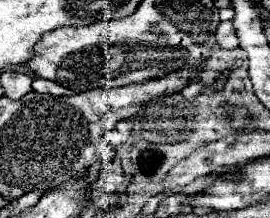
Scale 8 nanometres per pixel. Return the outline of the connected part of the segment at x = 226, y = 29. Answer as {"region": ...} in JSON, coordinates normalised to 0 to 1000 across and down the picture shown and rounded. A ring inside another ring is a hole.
{"region":[[[822,96],[807,115],[800,188],[822,225],[874,225],[881,216],[881,170],[874,170],[874,133],[859,133],[859,96]]]}

